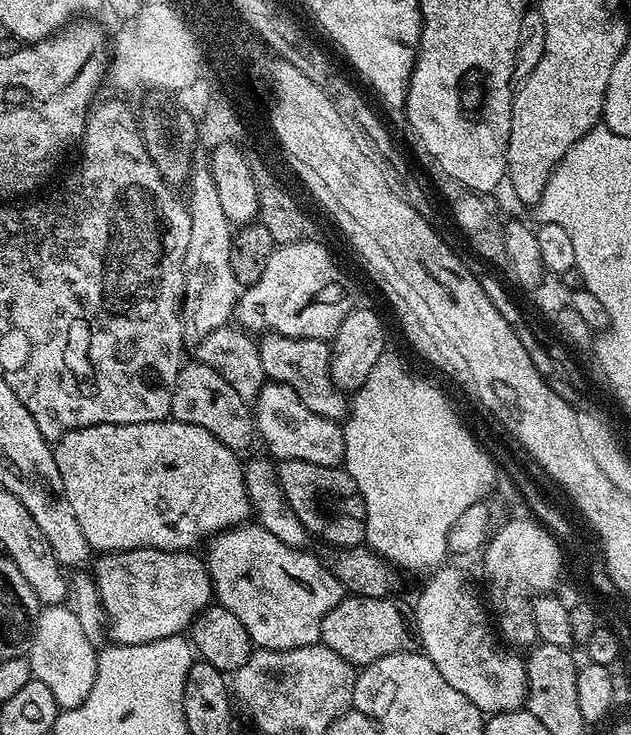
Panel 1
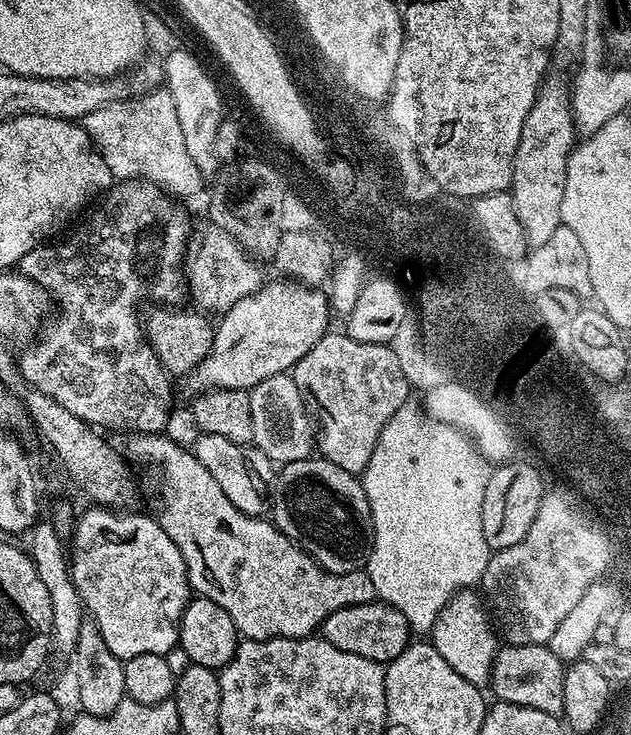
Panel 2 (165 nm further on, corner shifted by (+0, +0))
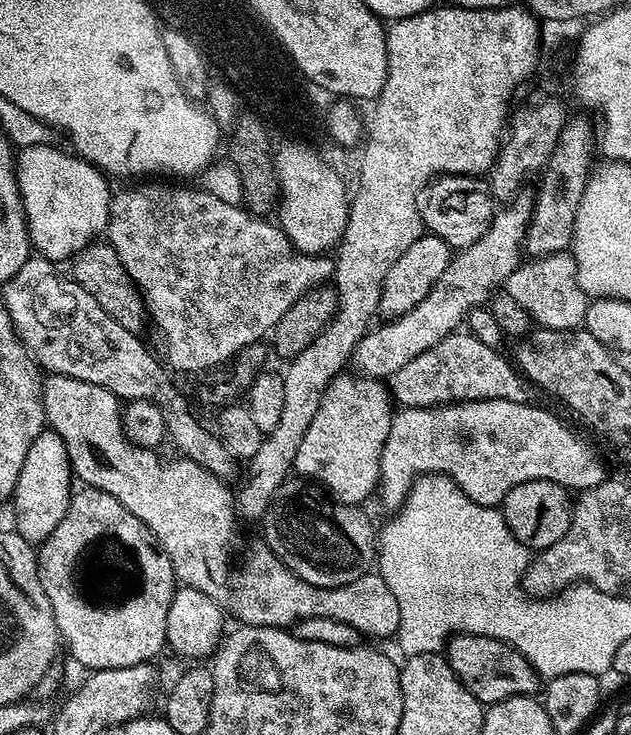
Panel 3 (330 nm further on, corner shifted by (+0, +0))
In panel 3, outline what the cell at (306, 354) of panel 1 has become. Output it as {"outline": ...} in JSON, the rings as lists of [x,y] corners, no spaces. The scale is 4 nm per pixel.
{"outline":[[[347,375],[335,376],[328,383],[314,422],[302,434],[294,468],[301,477],[325,484],[339,503],[360,506],[363,500],[373,499],[380,482],[382,450],[390,434],[394,400],[383,379]]]}

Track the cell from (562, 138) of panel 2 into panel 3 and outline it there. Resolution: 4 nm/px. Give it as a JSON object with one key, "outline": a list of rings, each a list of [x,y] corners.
{"outline":[[[526,192],[516,196],[508,210],[492,217],[492,223],[486,233],[478,241],[467,248],[461,249],[452,259],[446,270],[444,270],[439,280],[435,282],[433,288],[428,292],[422,302],[416,304],[414,308],[407,311],[402,316],[384,322],[380,328],[371,329],[367,335],[361,338],[353,354],[352,364],[355,371],[362,376],[375,376],[377,378],[391,378],[402,366],[412,362],[419,354],[432,349],[438,342],[451,335],[462,322],[462,316],[468,315],[477,307],[487,303],[496,291],[499,291],[506,283],[517,267],[521,265],[523,255],[523,243],[525,232],[528,229],[529,219],[532,217],[535,199]]]}

